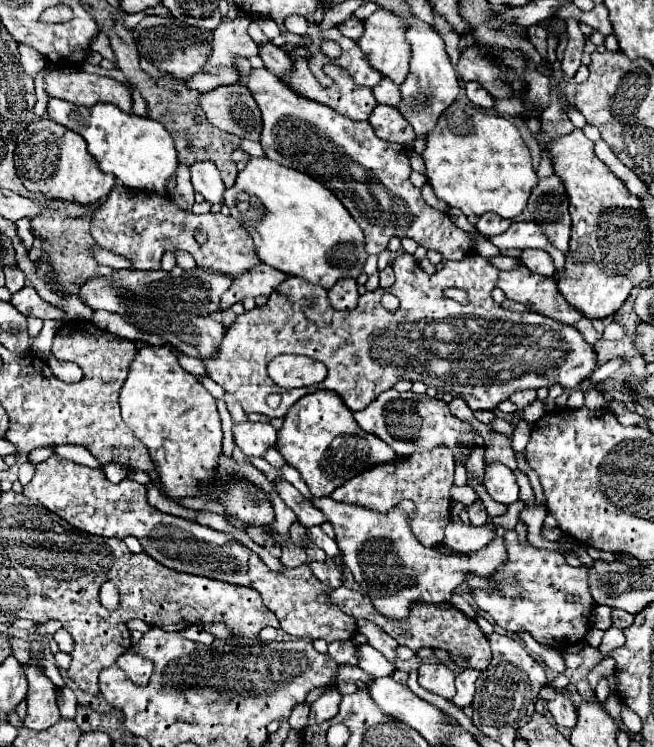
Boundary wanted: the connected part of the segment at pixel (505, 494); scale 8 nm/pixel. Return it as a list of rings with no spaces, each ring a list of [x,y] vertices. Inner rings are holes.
[[[488,462],[484,466],[484,486],[496,502],[502,502],[508,506],[518,500],[516,476],[502,462]]]

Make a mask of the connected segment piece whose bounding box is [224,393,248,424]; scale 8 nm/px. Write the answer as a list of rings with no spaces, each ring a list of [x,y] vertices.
[[[226,393],[224,401],[235,424],[247,421],[247,414],[243,411],[239,402],[229,393]]]

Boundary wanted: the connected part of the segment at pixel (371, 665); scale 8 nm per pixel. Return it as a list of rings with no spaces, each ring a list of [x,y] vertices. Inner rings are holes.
[[[364,644],[364,646],[358,646],[358,666],[372,674],[374,678],[380,678],[380,676],[392,676],[392,672],[396,670],[396,664],[394,662],[388,662],[378,650],[374,650],[372,646]]]

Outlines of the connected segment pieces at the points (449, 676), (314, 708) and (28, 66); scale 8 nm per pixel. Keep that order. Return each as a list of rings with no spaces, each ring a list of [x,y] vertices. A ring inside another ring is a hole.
[[[422,664],[418,668],[418,674],[418,682],[424,690],[434,692],[446,700],[454,698],[454,672],[448,670],[444,664]]]
[[[338,688],[326,690],[326,692],[310,706],[310,722],[308,722],[308,724],[332,720],[332,718],[338,714],[340,700],[342,700],[342,694],[338,692]]]
[[[20,46],[20,62],[22,62],[22,68],[26,74],[30,74],[32,78],[44,68],[46,60],[42,58],[42,54],[38,54],[34,48],[28,48],[28,46]]]

